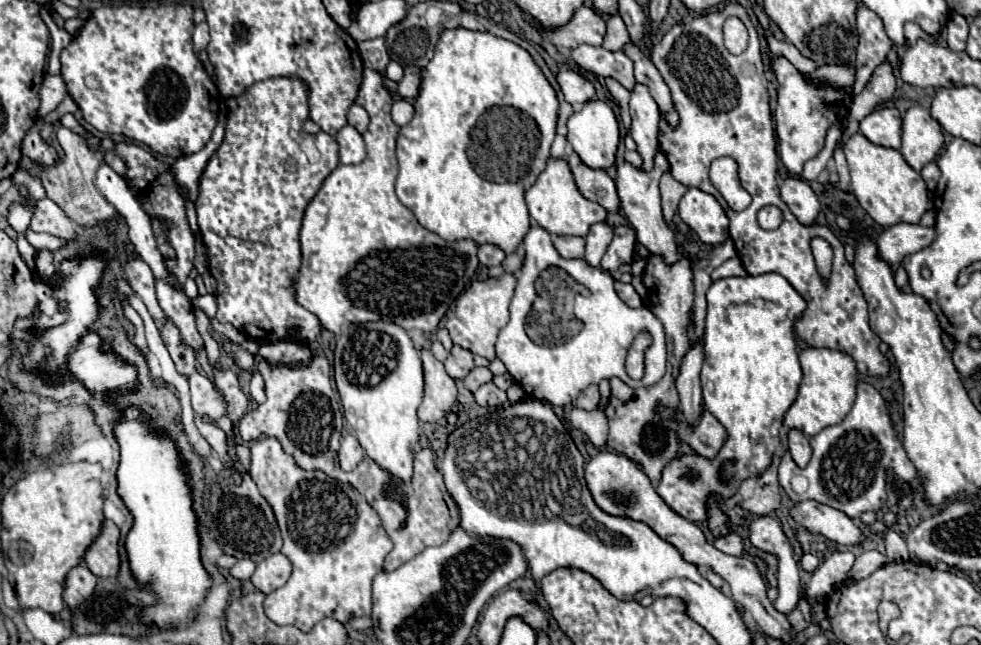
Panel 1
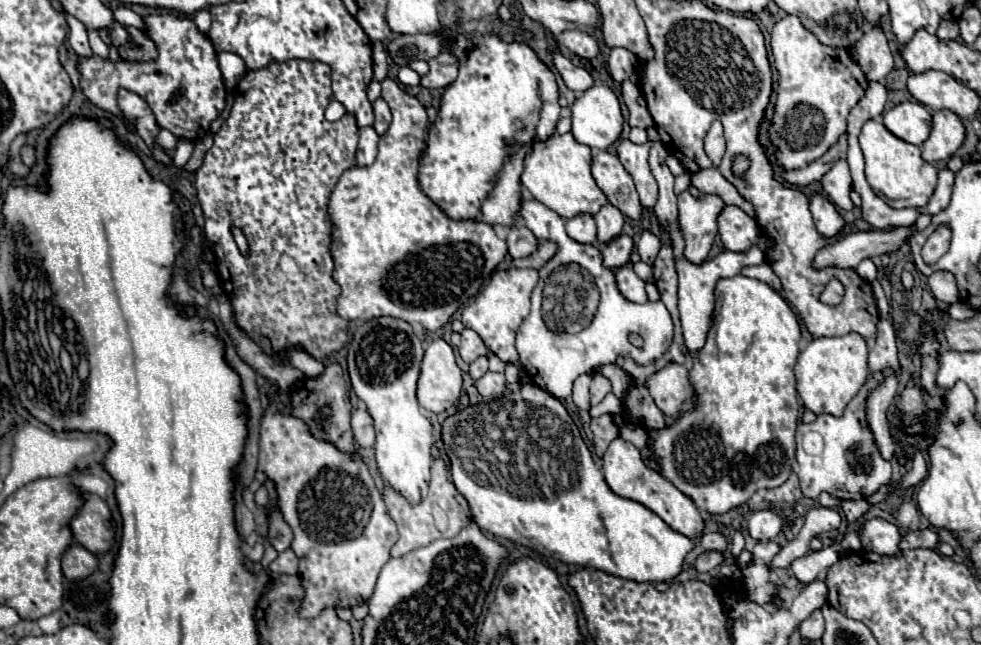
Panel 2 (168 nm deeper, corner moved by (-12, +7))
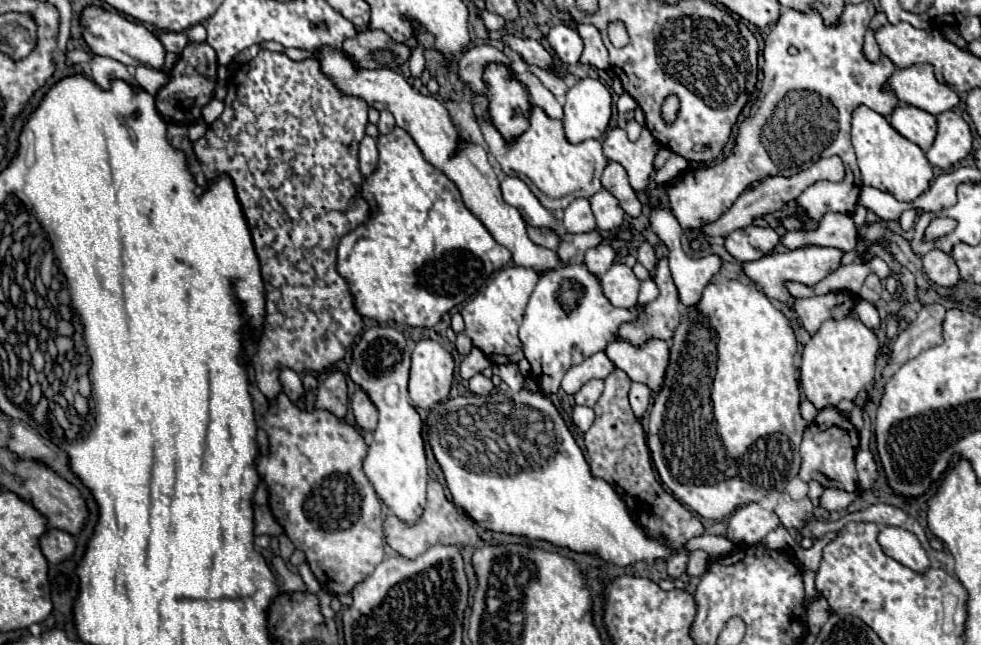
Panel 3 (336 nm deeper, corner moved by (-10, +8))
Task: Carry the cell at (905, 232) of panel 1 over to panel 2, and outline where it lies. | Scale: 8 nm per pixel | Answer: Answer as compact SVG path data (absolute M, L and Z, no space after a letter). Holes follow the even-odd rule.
M896 226L890 230L868 230L848 234L836 244L822 248L814 258L814 266L816 268L858 266L862 258L892 254L900 250L914 232L916 232L914 226Z

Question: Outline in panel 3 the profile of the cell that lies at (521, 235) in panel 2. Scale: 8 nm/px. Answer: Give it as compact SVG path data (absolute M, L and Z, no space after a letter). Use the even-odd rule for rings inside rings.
M528 227L528 237L548 249L556 249L560 245L560 235L554 229L538 229L538 227Z

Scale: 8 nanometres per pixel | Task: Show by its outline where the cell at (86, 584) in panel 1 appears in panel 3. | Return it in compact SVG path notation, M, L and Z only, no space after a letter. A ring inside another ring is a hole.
M48 529L40 537L40 549L50 563L64 561L66 557L72 555L74 547L76 547L76 543L74 543L72 535L66 531L60 531L60 529Z

